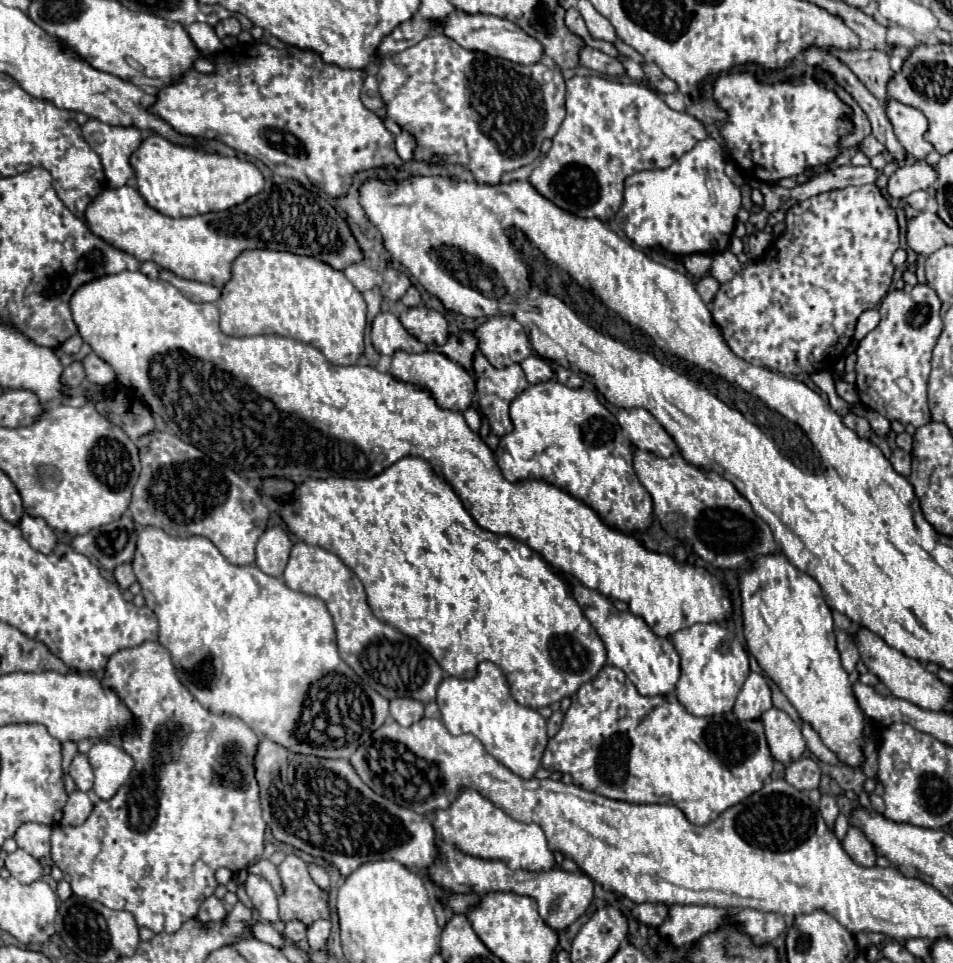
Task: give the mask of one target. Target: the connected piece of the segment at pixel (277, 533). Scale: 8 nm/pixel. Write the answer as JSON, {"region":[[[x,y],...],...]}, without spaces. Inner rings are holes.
{"region":[[[280,526],[268,528],[256,546],[256,566],[276,578],[282,578],[282,572],[288,564],[292,550],[292,540],[288,532]]]}

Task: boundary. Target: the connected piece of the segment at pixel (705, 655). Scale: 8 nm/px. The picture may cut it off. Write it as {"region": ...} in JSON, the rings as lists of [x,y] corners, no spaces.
{"region":[[[694,624],[672,634],[670,640],[682,658],[682,674],[676,684],[676,696],[680,704],[694,716],[730,712],[744,680],[750,674],[748,652],[738,642],[736,634],[720,624]]]}

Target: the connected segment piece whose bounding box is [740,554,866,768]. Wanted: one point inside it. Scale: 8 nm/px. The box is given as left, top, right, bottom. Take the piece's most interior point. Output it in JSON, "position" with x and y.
{"position":[788,627]}

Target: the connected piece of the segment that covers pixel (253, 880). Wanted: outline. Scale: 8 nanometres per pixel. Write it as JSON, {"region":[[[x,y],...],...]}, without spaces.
{"region":[[[250,874],[246,880],[246,892],[254,902],[254,908],[264,920],[278,920],[278,896],[274,894],[270,882],[258,874]]]}

